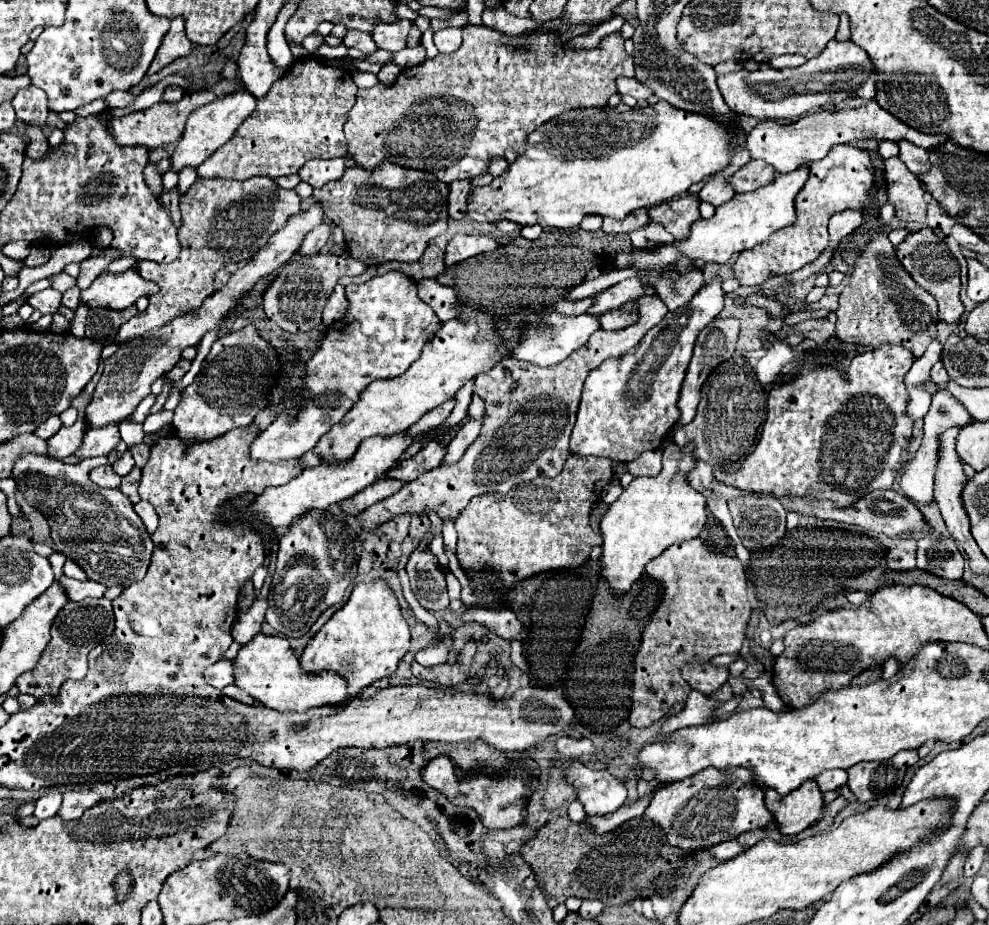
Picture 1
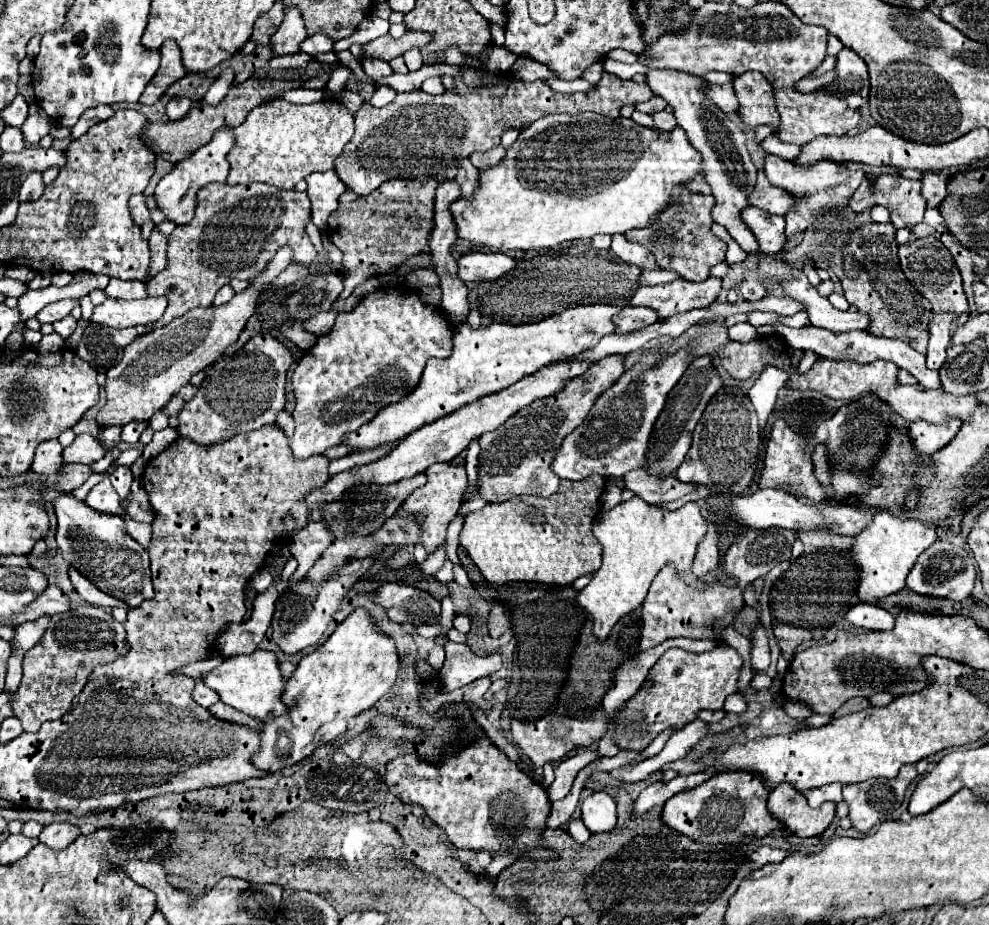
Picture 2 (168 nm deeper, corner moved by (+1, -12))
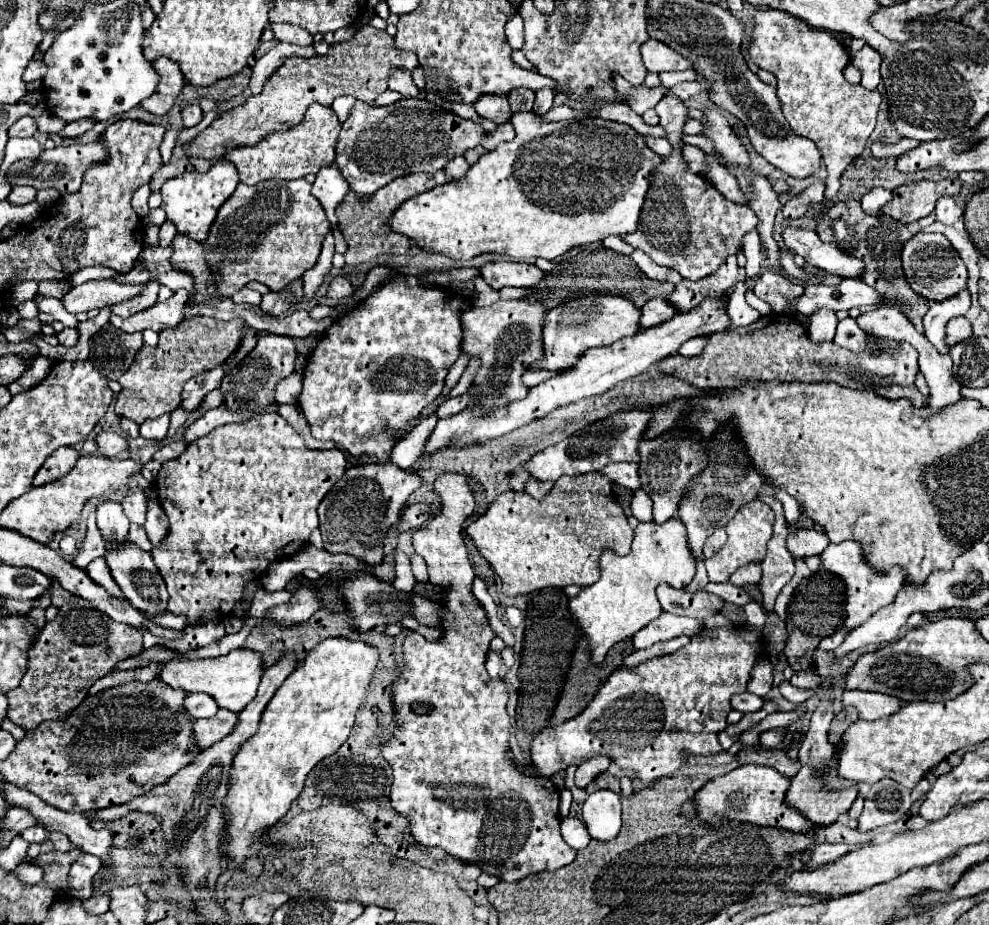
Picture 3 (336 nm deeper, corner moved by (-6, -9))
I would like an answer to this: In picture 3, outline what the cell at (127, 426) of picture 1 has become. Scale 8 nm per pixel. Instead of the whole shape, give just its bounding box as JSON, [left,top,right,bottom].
[141,415,169,441]

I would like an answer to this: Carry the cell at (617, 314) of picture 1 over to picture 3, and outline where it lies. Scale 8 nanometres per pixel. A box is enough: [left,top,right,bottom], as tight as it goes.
[639,299,675,329]

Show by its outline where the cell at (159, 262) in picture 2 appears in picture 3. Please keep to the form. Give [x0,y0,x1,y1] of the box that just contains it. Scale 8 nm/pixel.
[113,279,161,317]

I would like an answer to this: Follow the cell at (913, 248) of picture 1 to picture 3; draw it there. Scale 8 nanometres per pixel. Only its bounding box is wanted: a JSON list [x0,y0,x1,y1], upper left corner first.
[903,233,967,301]

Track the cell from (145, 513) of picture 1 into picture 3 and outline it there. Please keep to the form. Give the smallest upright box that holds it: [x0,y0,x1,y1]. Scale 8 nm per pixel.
[129,523,151,551]

